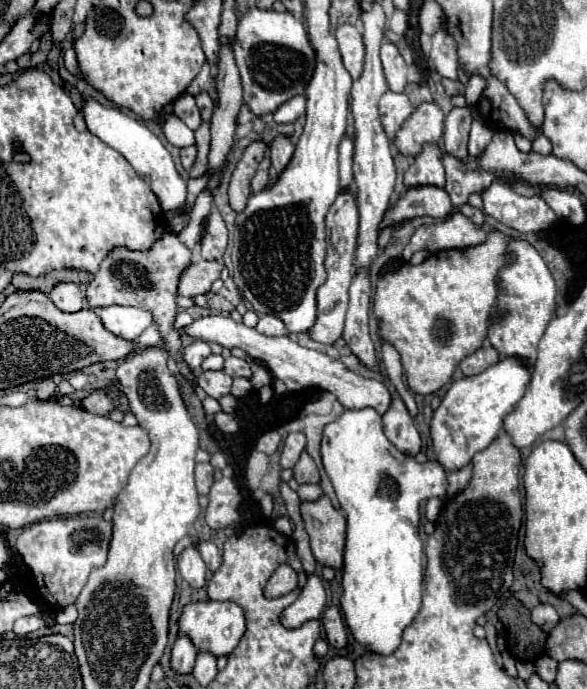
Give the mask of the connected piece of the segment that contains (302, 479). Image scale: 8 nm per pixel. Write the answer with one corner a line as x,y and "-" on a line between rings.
304,451
302,457
298,459
298,463
294,465
294,479
302,485
302,483
318,483
320,481
320,475
318,475
318,469
312,461
312,457

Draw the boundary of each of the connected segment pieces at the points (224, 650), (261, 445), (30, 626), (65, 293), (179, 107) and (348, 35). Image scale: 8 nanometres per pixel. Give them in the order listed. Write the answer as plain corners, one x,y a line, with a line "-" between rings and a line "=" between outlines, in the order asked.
192,601
188,603
178,619
178,635
188,635
194,647
200,651
212,651
212,655
222,657
230,655
232,649
238,645
240,637
244,635
244,613
236,603
222,603
222,601
=
276,430
265,432
259,437
258,443
256,443
256,449
272,455
282,444
283,439
282,435
=
30,615
30,617
22,617
14,623
14,633
18,637
24,637
32,631
38,631
42,627
42,617
40,615
=
58,283
52,291
50,291
50,299
52,303
66,313
74,313
80,311
84,305
84,293
82,287
76,283
=
184,94
178,97
176,103
174,103
174,113
193,131
196,131
200,127
200,123
202,123
194,96
=
340,25
336,31
336,41
340,47
340,55
344,61
344,67
352,75
352,79
360,77
360,71
364,69
364,43
362,35
354,25

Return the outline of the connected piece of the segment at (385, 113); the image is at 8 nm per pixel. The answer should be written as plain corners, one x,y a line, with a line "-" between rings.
386,91
380,99
380,117
382,117
382,125
384,131
388,135
388,139
394,139
398,129
404,125
404,121
412,115
414,107
410,105
410,99
404,93
394,93
394,91

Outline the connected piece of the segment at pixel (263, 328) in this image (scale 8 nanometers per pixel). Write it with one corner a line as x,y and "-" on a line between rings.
262,315
258,325
256,325
256,331
260,331
262,335
268,335
268,337
280,337
280,335
288,335
284,323
274,317
274,315

